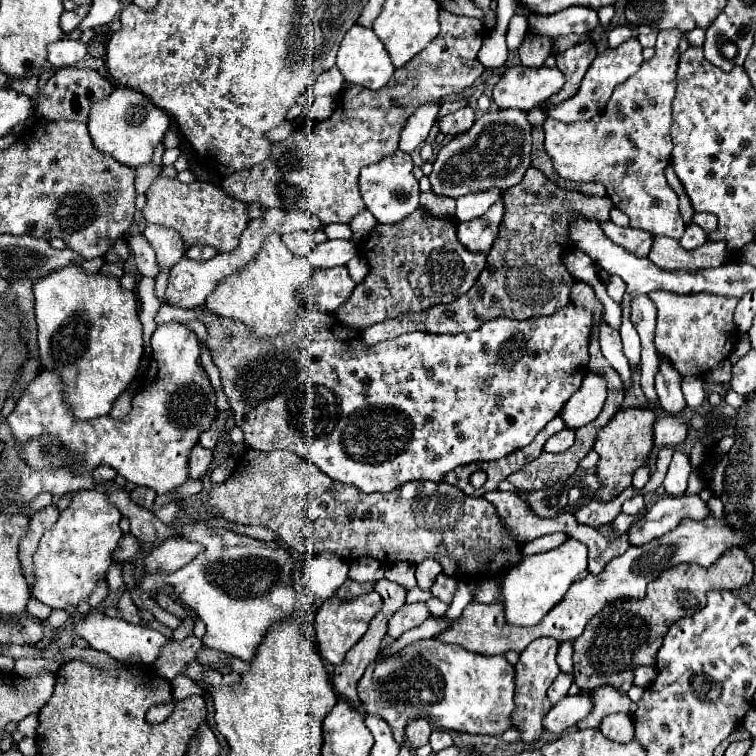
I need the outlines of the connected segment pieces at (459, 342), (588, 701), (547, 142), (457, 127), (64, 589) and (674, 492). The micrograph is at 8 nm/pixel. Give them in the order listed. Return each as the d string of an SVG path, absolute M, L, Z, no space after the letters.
M568 304L554 316L538 316L528 320L510 320L510 318L494 318L482 324L478 330L468 334L428 334L428 332L408 332L392 342L378 342L374 346L366 346L362 340L362 334L354 328L348 328L338 322L334 314L328 312L316 312L316 308L308 308L302 314L296 314L292 320L292 328L284 334L278 334L274 338L256 338L250 328L242 322L222 318L214 312L208 312L206 308L200 310L198 320L208 330L208 350L212 354L214 364L220 370L222 388L230 402L236 426L244 432L246 446L262 452L270 450L290 450L304 460L314 462L324 474L328 474L332 480L338 480L342 484L352 484L360 488L362 492L392 492L400 484L408 480L434 480L440 482L444 474L452 472L454 468L470 462L482 462L482 460L498 460L502 456L512 454L514 450L520 450L528 446L536 434L560 414L568 398L580 388L584 376L586 376L586 364L588 364L588 332L590 332L590 312L584 308L578 308L574 304Z
M580 692L578 696L562 698L552 710L546 714L546 730L560 734L572 726L576 726L582 718L586 718L594 708L594 700L590 692Z
M678 28L658 32L656 54L652 60L644 62L642 68L630 80L618 84L614 88L606 108L602 114L594 116L594 120L586 124L562 124L558 120L548 118L544 122L544 150L550 156L556 174L574 184L596 182L602 184L610 196L610 200L620 208L628 218L632 228L646 230L654 236L668 236L680 240L684 234L684 222L678 212L678 196L668 186L664 178L664 168L670 162L672 140L670 140L670 124L672 124L672 100L676 92L676 70L678 70L678 44L682 40L682 32Z
M468 106L456 110L454 114L448 114L448 116L442 120L444 130L446 130L446 132L454 132L454 134L466 132L472 124L474 124L474 110L468 108Z
M80 490L72 504L60 512L58 522L44 532L34 554L34 598L50 608L78 606L96 584L106 578L112 554L120 540L120 510L100 490Z
M674 452L672 462L668 466L666 478L664 478L664 490L670 496L680 496L686 492L686 482L688 482L688 474L690 474L690 460L686 454L682 452Z

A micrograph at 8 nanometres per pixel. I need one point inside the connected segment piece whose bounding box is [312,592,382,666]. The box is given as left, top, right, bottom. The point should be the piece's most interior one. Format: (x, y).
(339, 624)

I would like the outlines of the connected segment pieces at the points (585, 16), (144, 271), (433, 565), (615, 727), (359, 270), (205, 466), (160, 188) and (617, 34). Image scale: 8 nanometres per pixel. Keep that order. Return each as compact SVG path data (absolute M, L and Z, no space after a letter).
M574 6L566 8L554 16L528 16L528 28L534 34L546 34L550 38L566 36L566 34L586 34L600 24L596 10Z
M134 234L134 236L128 238L128 246L130 246L132 254L134 254L140 276L156 278L158 272L160 272L160 266L158 266L158 260L154 256L154 250L146 242L146 238L142 234Z
M424 560L422 564L416 566L416 580L418 580L418 588L422 590L430 590L434 586L436 576L442 572L442 566L436 560Z
M610 714L606 716L606 720L602 720L600 724L600 732L616 742L630 742L634 736L634 724L630 716L622 716L622 714Z
M354 258L354 260L350 260L350 264L346 264L346 268L348 268L348 276L350 276L356 284L360 284L360 282L364 280L364 276L368 274L368 264L366 264L364 258Z
M200 444L194 448L194 452L190 452L190 464L188 464L188 470L190 470L190 478L192 480L200 480L202 476L206 476L210 472L210 464L214 460L214 454L212 450L206 450L202 448Z
M158 176L150 184L146 198L148 198L148 202L142 210L146 222L174 228L176 232L180 232L182 240L190 246L208 244L208 246L214 246L218 252L230 252L238 246L238 238L248 224L246 204L226 196L222 192L222 188L218 188L210 182L196 180L192 184L182 184L176 178Z
M616 26L608 34L608 44L610 46L618 46L618 44L630 40L630 38L632 38L632 30L628 26Z

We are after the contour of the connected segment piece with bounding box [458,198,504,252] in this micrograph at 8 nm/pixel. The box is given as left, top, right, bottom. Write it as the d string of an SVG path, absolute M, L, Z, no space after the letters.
M500 198L484 216L460 222L458 224L458 240L472 252L490 252L500 224L504 218L504 198Z

